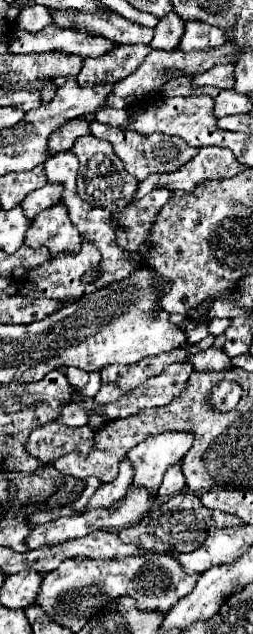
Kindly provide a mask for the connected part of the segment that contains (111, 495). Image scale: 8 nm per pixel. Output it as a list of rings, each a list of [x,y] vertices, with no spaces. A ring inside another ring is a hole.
[[[125,459],[119,465],[119,475],[113,483],[101,483],[101,487],[95,491],[95,495],[91,497],[87,511],[91,509],[107,509],[107,511],[115,511],[119,501],[123,501],[123,497],[127,495],[127,489],[133,481],[133,471],[131,471],[131,463]]]

